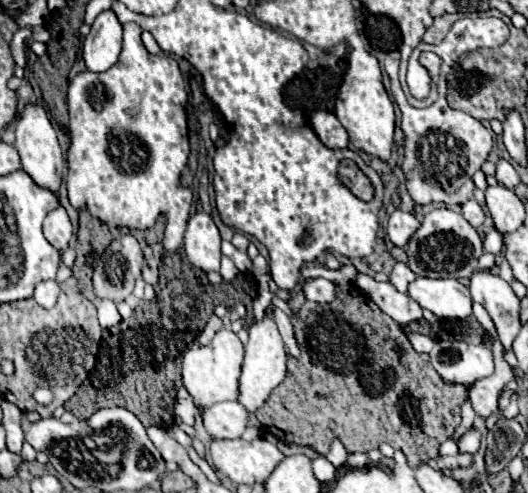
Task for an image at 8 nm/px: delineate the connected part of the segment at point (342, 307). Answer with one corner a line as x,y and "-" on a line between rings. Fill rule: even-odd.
338,286
338,298
330,304
306,300
302,310
296,314
294,332
302,356
288,356
288,374
284,382
276,386
264,406
256,410
264,430
290,444
310,444
318,452
326,454
334,438
338,438
348,452
368,452
382,444
382,428
402,428
398,434
394,434
394,438
390,438
390,446
400,448
406,454
410,468
416,468
428,458
436,458
436,446
440,446
460,424
460,406
468,398
468,388
460,384
446,386
442,378
438,378
436,370
432,376
426,376
428,354
416,352
400,326
366,294
360,294
350,286
-
372,342
378,342
380,356
376,354
-
396,342
402,346
400,352
396,350
-
372,376
378,376
382,382
386,380
386,386
380,394
376,394
376,390
368,392
368,386
372,386
-
330,422
336,424
334,430
330,430

